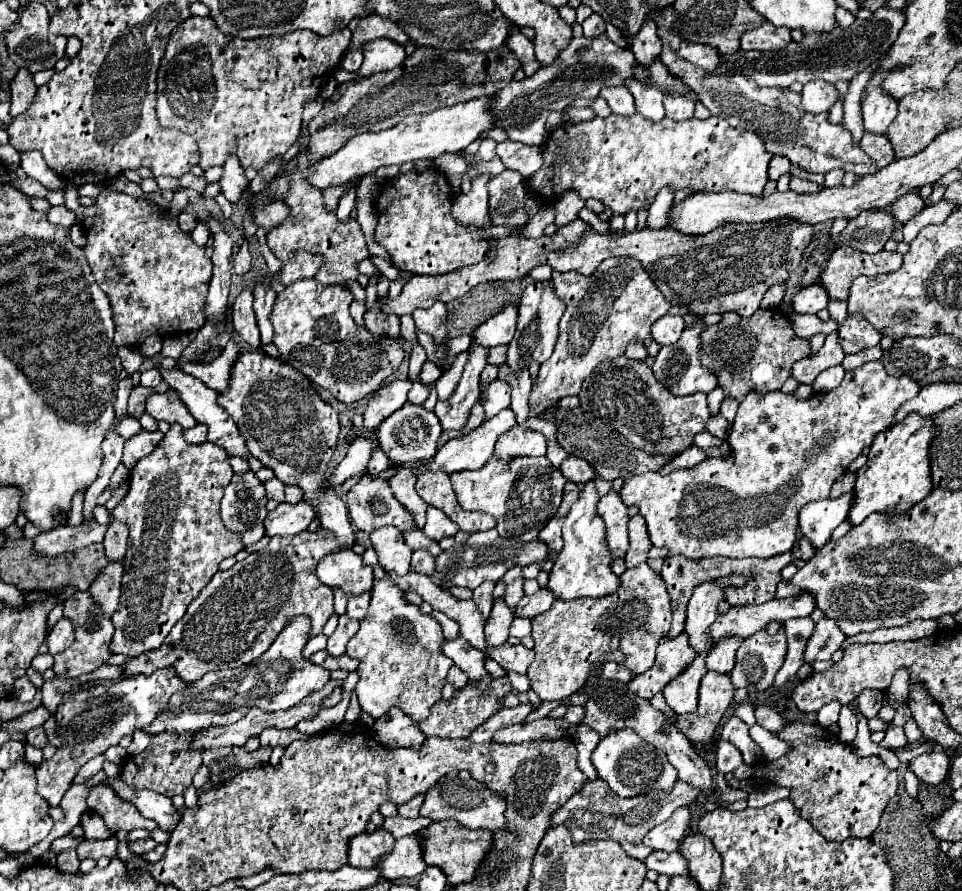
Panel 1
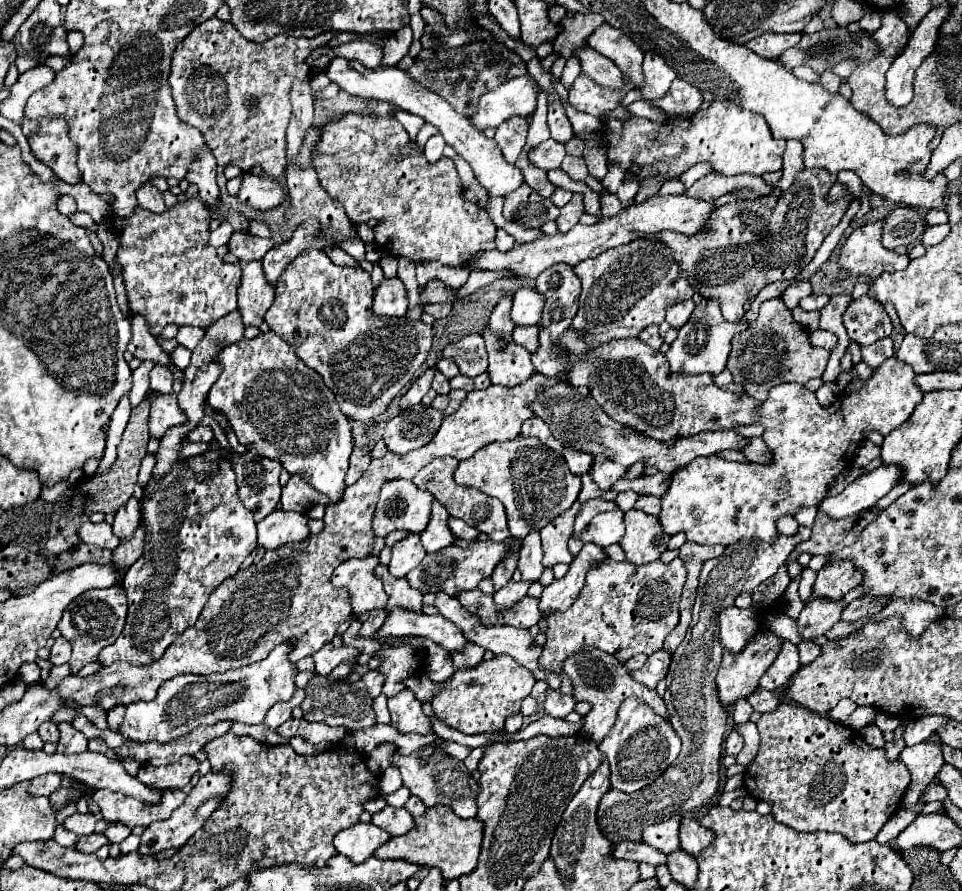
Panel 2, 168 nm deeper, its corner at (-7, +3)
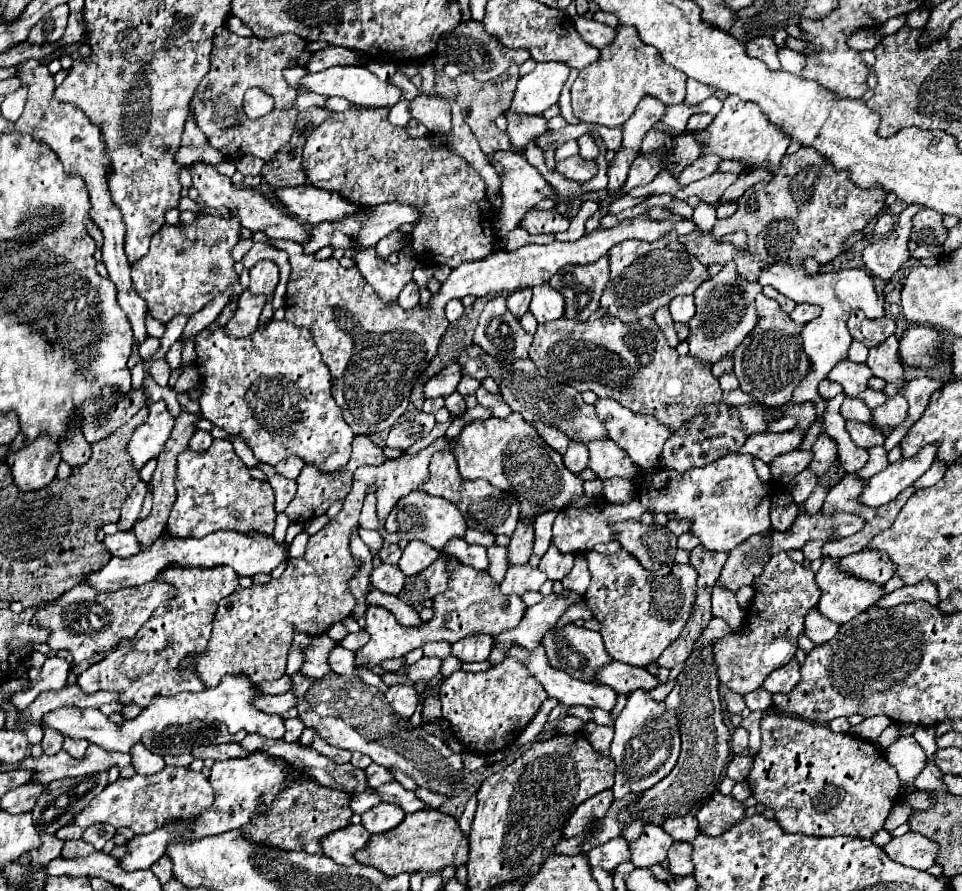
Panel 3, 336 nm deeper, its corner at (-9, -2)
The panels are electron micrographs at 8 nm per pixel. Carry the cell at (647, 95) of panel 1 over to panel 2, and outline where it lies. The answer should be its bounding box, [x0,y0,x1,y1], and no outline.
[589,22,643,88]

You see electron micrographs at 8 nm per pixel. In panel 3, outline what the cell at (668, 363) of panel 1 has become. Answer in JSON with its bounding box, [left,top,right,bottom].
[689,261,761,363]

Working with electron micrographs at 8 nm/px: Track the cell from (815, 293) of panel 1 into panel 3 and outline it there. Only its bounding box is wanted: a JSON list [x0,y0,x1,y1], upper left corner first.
[791,303,821,325]

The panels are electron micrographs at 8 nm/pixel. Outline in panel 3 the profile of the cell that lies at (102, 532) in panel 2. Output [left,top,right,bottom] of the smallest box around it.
[103,531,141,559]

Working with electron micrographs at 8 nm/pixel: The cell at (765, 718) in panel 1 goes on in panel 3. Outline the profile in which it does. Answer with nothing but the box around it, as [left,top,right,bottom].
[743,689,771,711]

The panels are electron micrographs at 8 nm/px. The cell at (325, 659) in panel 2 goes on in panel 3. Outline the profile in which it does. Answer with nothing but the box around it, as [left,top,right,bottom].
[299,635,337,679]

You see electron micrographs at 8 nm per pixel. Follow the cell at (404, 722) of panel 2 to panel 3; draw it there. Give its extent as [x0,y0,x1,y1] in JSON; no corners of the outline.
[385,685,419,717]

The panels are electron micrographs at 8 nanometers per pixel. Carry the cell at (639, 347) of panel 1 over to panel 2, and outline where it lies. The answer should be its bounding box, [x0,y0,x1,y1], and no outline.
[639,326,663,350]

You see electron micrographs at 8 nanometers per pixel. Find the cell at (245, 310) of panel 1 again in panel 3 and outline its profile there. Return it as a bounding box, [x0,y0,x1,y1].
[249,259,279,295]

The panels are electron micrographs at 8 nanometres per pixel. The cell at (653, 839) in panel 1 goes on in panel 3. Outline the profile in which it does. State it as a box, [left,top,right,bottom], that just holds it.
[631,825,673,867]

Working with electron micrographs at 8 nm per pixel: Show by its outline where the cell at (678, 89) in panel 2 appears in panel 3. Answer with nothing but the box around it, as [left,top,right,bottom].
[685,79,715,105]

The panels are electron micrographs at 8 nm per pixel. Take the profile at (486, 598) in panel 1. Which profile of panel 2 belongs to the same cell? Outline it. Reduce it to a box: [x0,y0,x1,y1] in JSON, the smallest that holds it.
[491,558,517,590]

